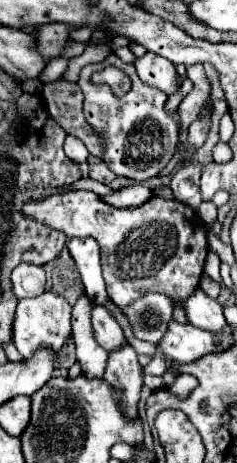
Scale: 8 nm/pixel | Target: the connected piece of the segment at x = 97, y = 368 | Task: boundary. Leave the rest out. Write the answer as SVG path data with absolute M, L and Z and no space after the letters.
M81 294L73 304L73 338L77 346L77 362L81 364L81 374L85 378L103 378L107 366L107 352L95 342L91 328L91 300Z

